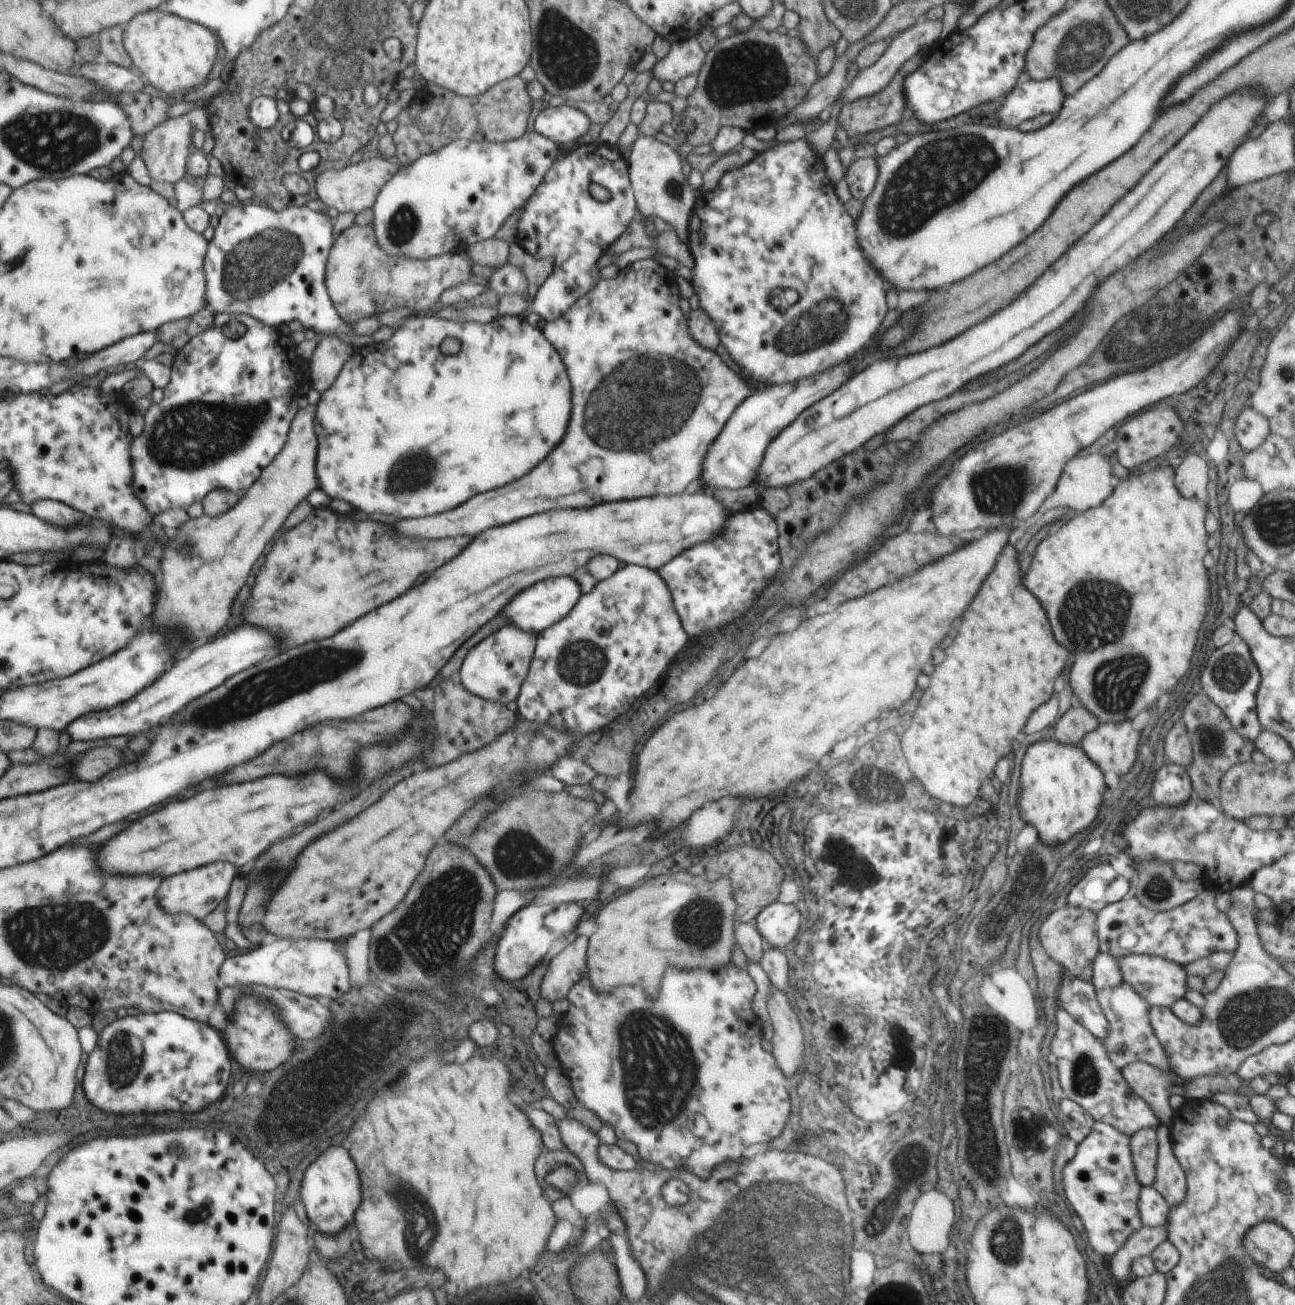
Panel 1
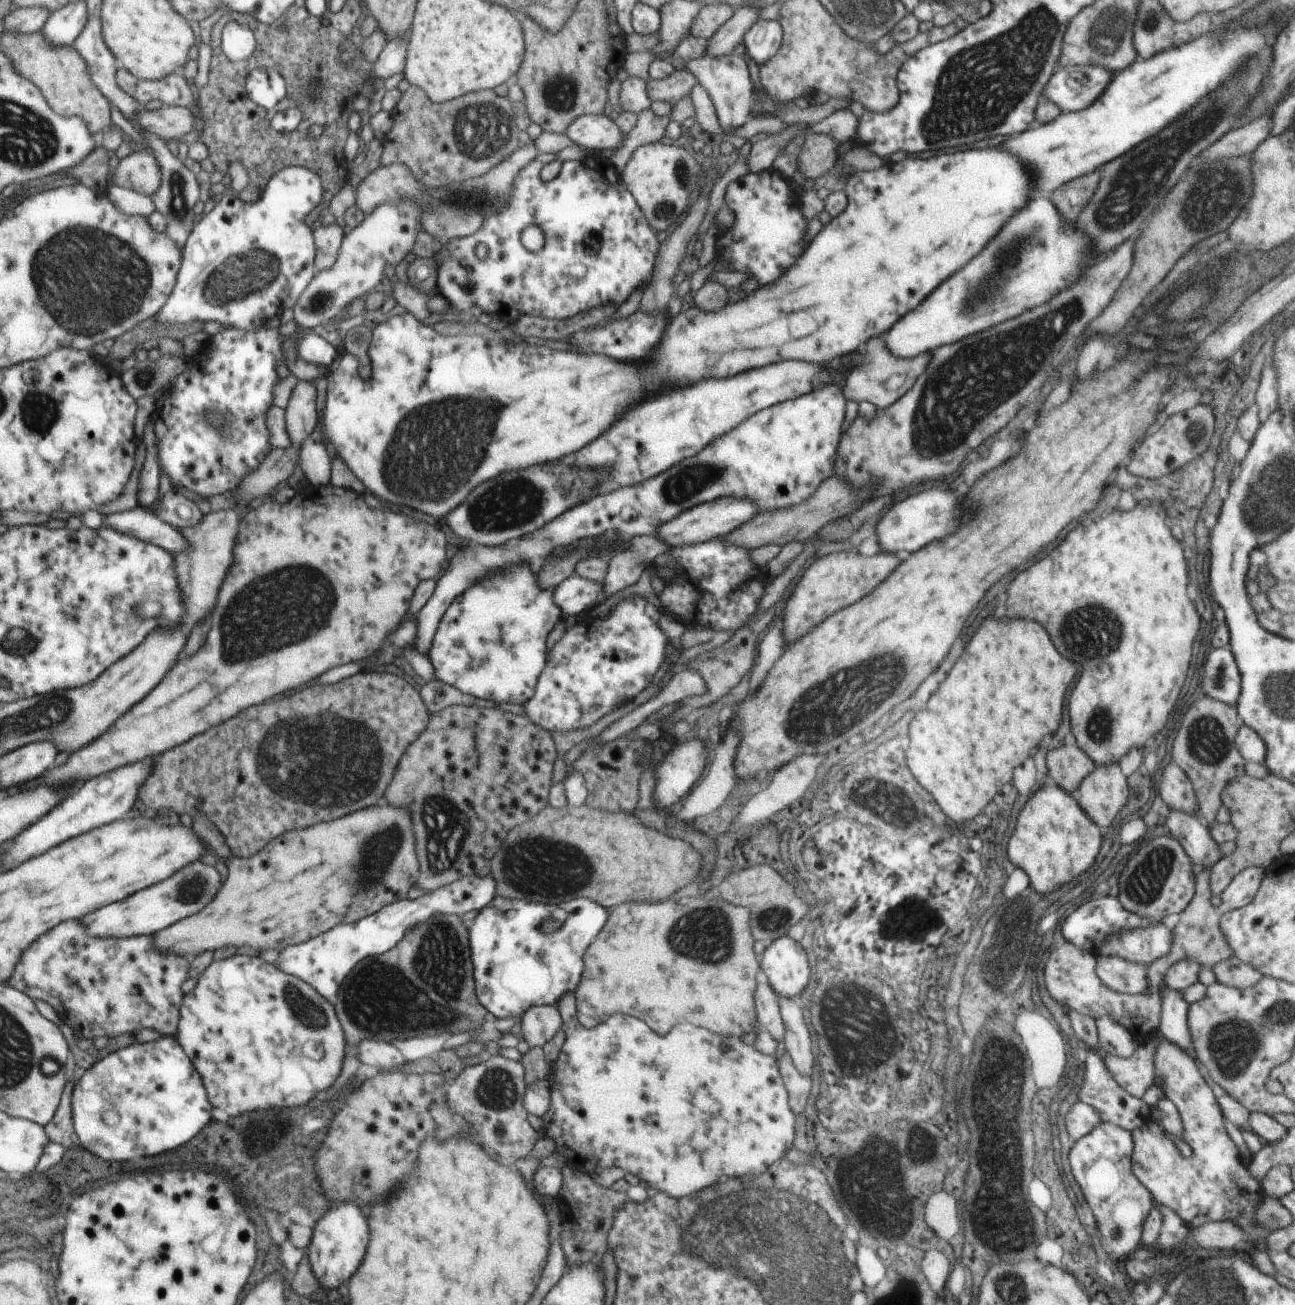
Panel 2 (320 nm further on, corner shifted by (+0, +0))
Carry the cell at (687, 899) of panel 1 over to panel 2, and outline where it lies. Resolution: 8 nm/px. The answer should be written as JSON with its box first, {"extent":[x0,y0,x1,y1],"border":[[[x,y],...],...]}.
{"extent":[575,896,760,1037],"border":[[[703,896],[696,898],[680,898],[680,900],[666,899],[655,903],[630,902],[630,904],[619,904],[607,916],[608,920],[600,929],[598,936],[590,943],[585,952],[585,969],[582,980],[575,990],[577,1002],[577,1017],[587,1029],[595,1027],[598,1022],[608,1020],[612,1014],[632,1014],[646,1022],[656,1034],[668,1034],[678,1024],[694,1024],[700,1028],[706,1028],[718,1036],[740,1037],[758,1030],[757,1012],[755,1011],[754,992],[757,989],[756,974],[760,970],[760,956],[754,952],[756,941],[751,931],[751,911],[747,907],[733,905],[724,899],[716,898],[706,900]]]}

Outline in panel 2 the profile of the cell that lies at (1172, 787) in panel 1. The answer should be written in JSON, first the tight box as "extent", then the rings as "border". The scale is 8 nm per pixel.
{"extent":[1164,810,1223,871],"border":[[[1164,810],[1167,814],[1166,826],[1185,850],[1198,871],[1210,869],[1223,856],[1218,843],[1213,839],[1207,824],[1197,816],[1181,813],[1180,811]]]}

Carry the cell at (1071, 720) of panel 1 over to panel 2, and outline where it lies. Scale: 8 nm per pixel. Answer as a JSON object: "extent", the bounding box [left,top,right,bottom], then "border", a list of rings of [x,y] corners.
{"extent":[1048,745,1095,796],"border":[[[1064,745],[1048,754],[1049,777],[1072,796],[1076,796],[1081,782],[1095,767],[1094,762],[1078,745]]]}

